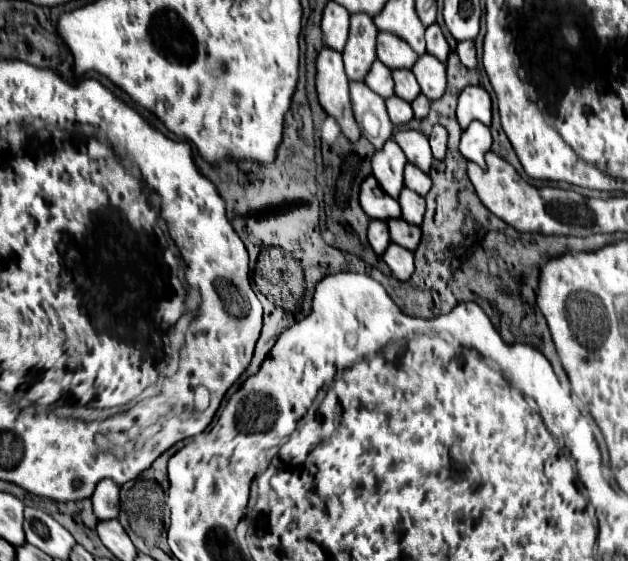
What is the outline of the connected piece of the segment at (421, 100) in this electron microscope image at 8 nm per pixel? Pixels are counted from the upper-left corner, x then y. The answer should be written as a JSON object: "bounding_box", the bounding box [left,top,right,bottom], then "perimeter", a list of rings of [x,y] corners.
{"bounding_box":[412,95,430,119],"perimeter":[[[418,95],[418,97],[412,101],[412,109],[414,109],[414,117],[424,119],[424,117],[428,115],[428,111],[430,111],[430,101],[428,101],[428,97]]]}

